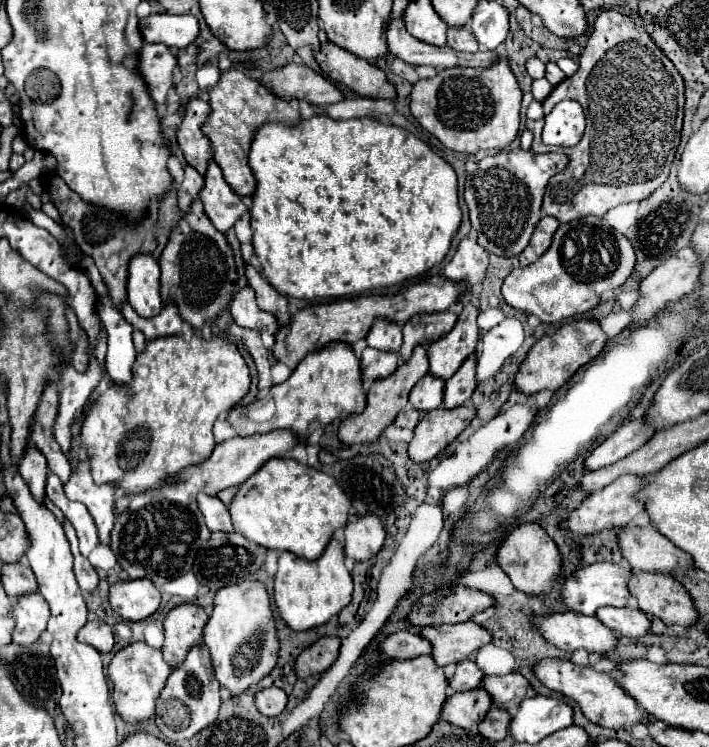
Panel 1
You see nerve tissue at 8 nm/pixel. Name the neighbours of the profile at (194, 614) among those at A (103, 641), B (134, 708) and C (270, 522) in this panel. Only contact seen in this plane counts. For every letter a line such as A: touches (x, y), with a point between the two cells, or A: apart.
A: apart
B: touches (164, 659)
C: apart

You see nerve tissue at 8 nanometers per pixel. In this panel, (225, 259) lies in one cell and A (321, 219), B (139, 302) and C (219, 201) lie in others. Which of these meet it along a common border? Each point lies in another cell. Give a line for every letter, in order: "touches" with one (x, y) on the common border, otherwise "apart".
A: apart
B: touches (159, 283)
C: touches (209, 217)

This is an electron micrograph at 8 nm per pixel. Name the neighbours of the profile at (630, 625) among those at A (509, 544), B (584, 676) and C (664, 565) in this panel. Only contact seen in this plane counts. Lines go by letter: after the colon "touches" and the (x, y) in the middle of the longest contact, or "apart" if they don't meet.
A: apart
B: apart
C: apart

